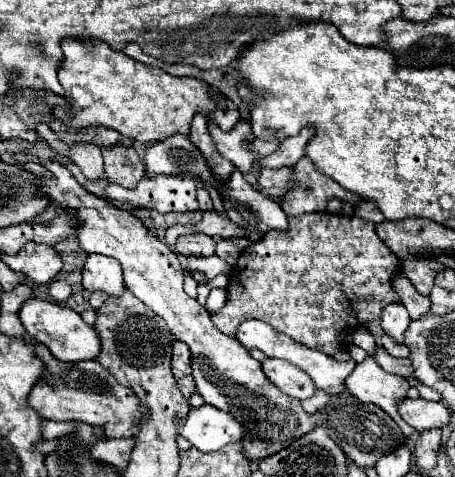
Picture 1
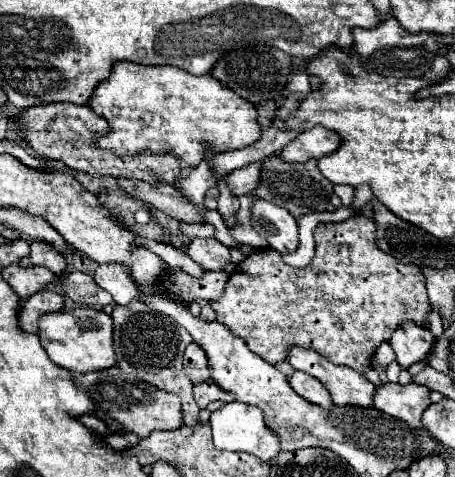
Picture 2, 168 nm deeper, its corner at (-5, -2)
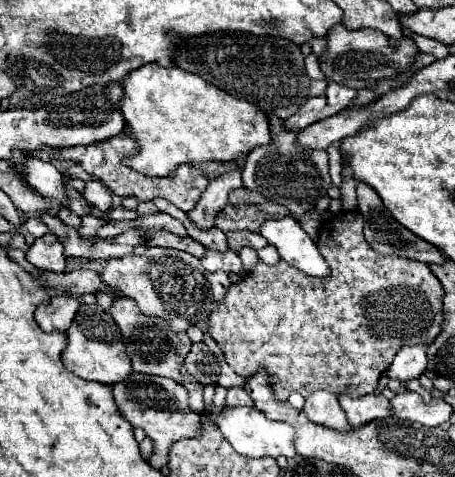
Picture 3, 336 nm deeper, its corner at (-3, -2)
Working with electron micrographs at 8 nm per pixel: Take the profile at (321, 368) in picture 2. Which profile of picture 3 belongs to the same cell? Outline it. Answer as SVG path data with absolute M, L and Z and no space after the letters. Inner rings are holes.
M342 394L342 396L338 396L338 400L340 400L342 410L348 416L348 422L354 428L368 424L370 420L380 420L380 418L392 416L390 402L384 394L380 394L380 396L370 394L370 396L362 396L362 398L350 398L348 394Z

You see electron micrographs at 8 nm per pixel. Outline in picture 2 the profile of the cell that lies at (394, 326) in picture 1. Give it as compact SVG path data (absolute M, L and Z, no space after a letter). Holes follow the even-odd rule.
M406 320L404 324L400 324L400 328L392 334L390 338L390 346L396 352L396 360L402 368L408 368L410 364L424 360L428 350L432 348L432 340L434 336L430 334L430 330L426 330L424 326Z

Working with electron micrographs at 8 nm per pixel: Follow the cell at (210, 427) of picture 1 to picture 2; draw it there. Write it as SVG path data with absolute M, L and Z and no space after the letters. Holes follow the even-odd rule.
M230 402L224 404L220 410L210 414L210 426L212 426L212 438L214 438L214 446L218 450L240 450L240 452L248 452L258 456L260 460L272 460L280 448L278 448L278 438L276 434L272 434L266 424L264 424L264 416L260 412L260 408L256 406L248 406L248 404L240 404L240 402Z

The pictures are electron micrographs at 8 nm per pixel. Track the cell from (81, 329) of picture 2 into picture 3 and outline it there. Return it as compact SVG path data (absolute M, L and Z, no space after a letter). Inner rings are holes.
M82 304L80 312L72 320L68 334L68 346L62 354L62 362L68 370L84 380L96 380L102 384L116 384L128 380L132 374L132 360L122 342L122 334L118 324L112 320L108 310L102 310L96 304Z

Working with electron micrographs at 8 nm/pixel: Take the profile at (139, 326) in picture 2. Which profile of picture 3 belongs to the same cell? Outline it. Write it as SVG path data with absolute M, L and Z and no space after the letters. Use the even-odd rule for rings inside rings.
M126 296L114 300L114 304L110 308L110 314L112 314L114 322L118 322L118 326L122 330L122 336L128 340L126 342L126 350L130 352L130 358L132 358L132 364L134 364L134 372L154 374L154 376L166 376L166 378L178 380L188 390L188 394L190 394L190 408L194 412L202 412L202 408L204 408L202 386L182 366L186 354L192 348L190 338L186 334L172 332L172 328L166 324L166 320L142 316L142 312L138 312L138 306L130 298L126 298Z

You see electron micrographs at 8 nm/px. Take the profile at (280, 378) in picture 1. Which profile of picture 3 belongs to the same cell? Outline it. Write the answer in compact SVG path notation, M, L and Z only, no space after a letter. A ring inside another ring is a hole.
M314 392L306 398L304 414L308 416L310 422L338 430L338 432L348 432L352 426L346 420L344 410L338 404L338 398L332 392Z

